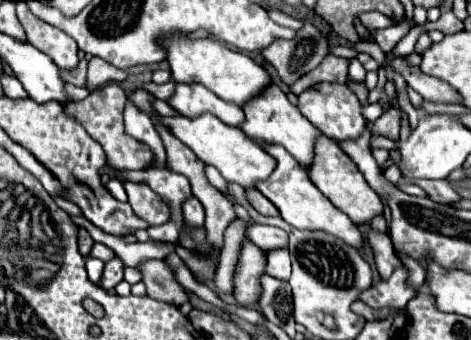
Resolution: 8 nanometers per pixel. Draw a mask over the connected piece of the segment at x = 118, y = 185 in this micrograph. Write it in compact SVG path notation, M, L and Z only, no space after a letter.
M109 179L109 183L107 183L105 187L109 189L109 193L111 193L115 199L119 199L119 201L127 201L125 187L123 187L123 183L121 183L119 179Z

